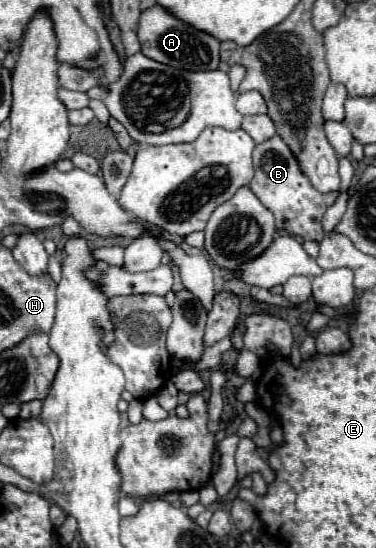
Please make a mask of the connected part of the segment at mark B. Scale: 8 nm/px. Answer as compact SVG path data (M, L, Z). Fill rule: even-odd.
M279 135L255 145L253 167L255 167L255 177L251 179L249 187L253 189L253 193L257 193L257 197L261 197L261 203L275 215L277 229L301 239L321 243L325 235L321 229L323 213L337 201L339 193L337 191L319 193L317 189L313 189L297 157L291 153L289 145Z

